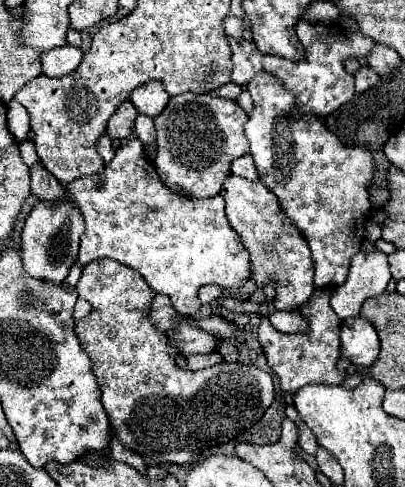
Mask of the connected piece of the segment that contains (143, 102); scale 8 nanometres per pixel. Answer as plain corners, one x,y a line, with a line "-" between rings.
148,81
130,93
130,101
136,105
138,113
156,117
162,113
162,109
170,101
170,95
166,93
160,81

